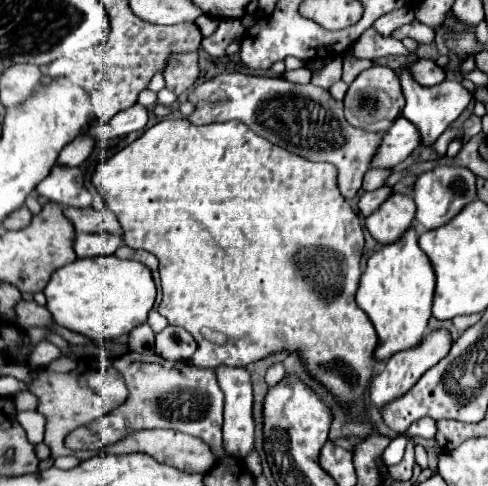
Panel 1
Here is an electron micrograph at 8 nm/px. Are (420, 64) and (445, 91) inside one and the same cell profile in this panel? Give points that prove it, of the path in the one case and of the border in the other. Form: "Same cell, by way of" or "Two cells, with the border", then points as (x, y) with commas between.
Two cells, with the border (407, 67), (411, 72), (412, 78), (420, 86), (435, 86), (443, 82), (447, 77)

